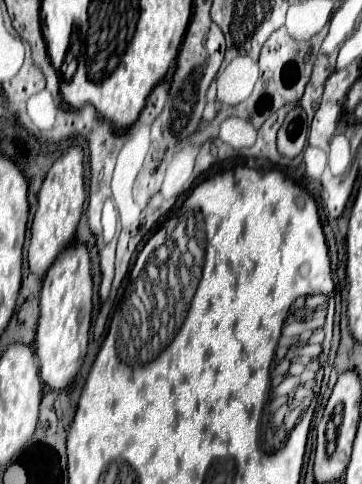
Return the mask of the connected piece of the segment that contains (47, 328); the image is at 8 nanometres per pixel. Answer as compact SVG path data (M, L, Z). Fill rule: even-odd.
M71 244L49 268L41 290L41 318L35 336L35 354L39 358L41 380L53 388L67 388L77 376L89 342L91 328L91 264L85 244Z

